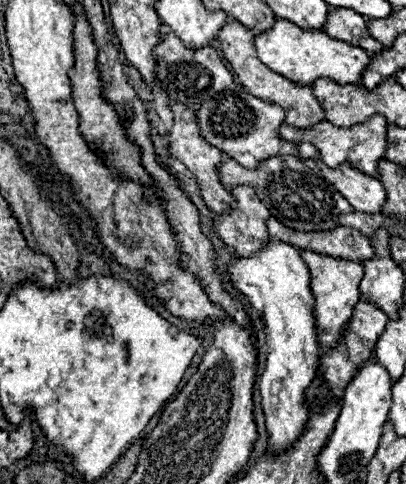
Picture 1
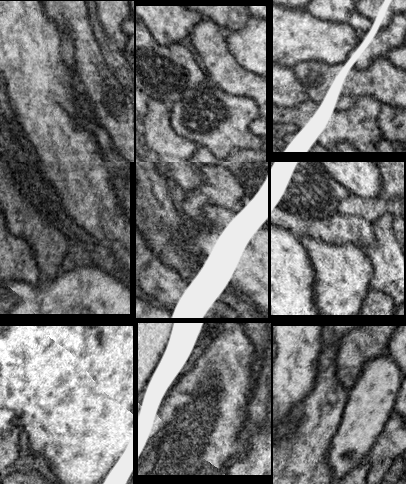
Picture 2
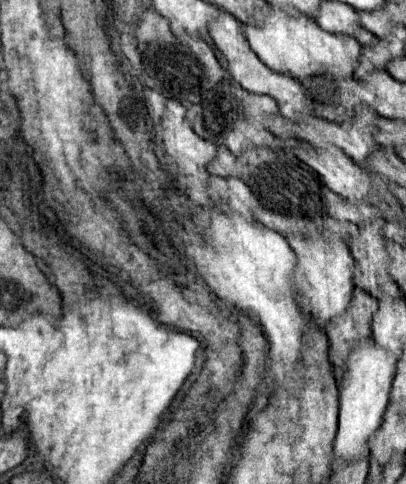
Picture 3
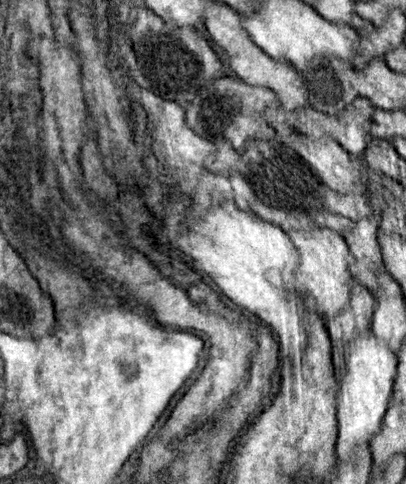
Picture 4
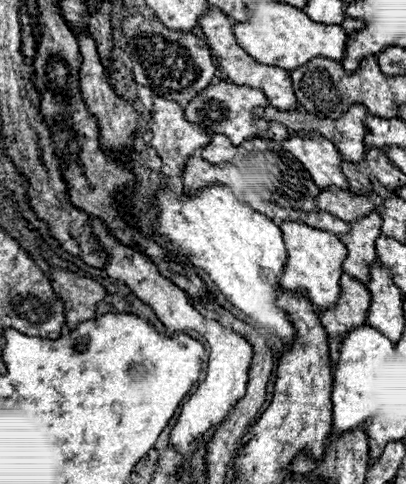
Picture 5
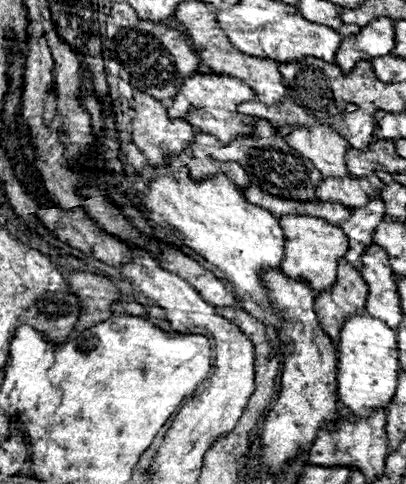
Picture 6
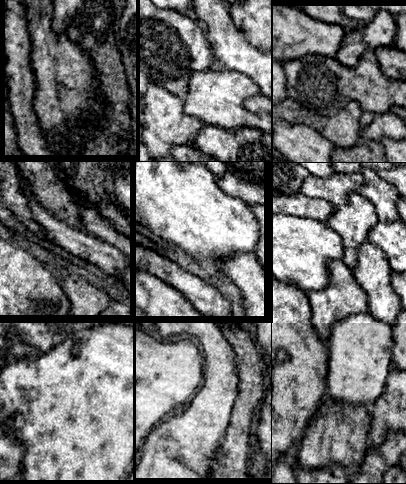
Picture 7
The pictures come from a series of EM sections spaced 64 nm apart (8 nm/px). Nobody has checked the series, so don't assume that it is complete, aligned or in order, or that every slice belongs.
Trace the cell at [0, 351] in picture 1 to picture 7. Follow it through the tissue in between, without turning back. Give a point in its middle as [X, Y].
[82, 411]

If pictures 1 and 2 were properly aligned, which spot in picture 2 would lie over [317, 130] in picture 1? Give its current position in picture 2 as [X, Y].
[304, 112]

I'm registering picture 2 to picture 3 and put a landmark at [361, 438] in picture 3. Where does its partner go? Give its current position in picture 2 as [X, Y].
[364, 434]

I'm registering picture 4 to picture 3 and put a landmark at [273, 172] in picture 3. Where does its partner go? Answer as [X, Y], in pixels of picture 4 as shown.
[275, 169]

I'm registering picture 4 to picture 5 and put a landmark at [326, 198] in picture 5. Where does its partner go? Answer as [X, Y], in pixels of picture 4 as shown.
[326, 192]

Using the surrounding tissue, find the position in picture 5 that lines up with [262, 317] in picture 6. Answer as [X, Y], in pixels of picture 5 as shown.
[255, 325]

